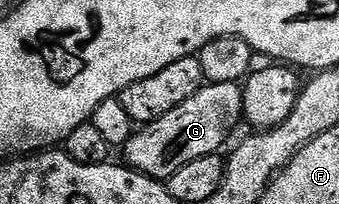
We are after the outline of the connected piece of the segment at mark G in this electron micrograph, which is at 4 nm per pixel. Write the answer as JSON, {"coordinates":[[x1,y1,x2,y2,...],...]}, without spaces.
{"coordinates":[[214,82,205,84,200,87,198,92,194,92,194,96,190,96,190,100,186,100,186,104,178,104,178,108,172,109,171,112,166,112,166,116,141,125,133,133,132,139,122,147,122,154,124,154,125,158,123,158,123,161,131,169,146,175,147,178,166,180,170,176,174,176,174,172,178,172,178,168,183,168,185,164,190,164,190,160,198,160,198,156,210,156,223,151,222,148,224,141,228,138,228,133,236,125,241,125,243,113,244,92,237,83]]}

